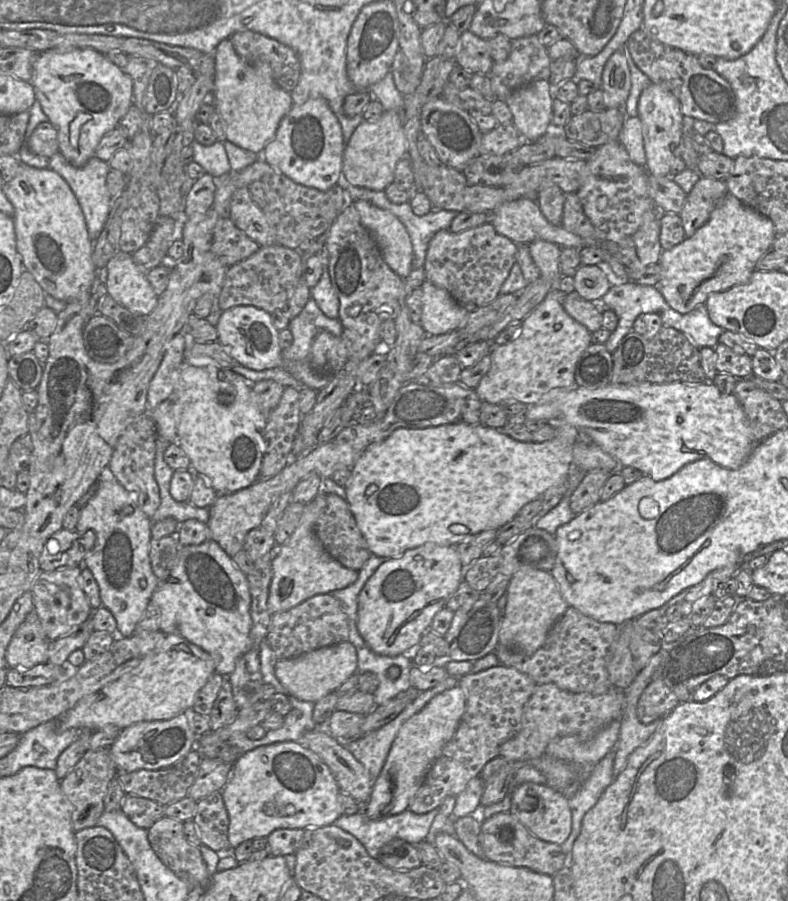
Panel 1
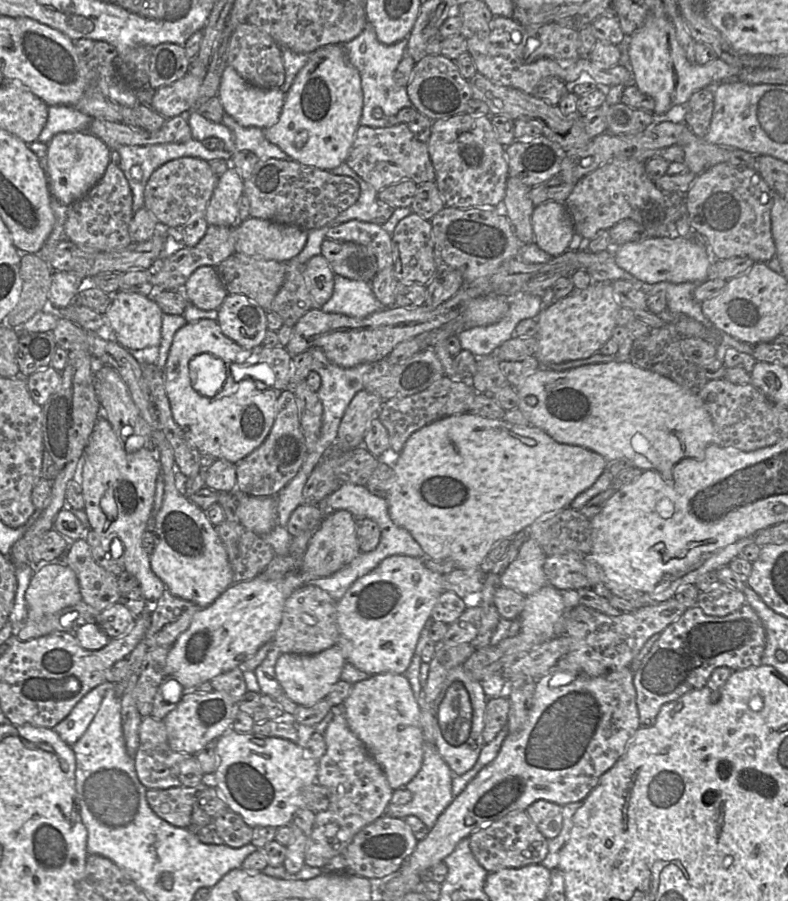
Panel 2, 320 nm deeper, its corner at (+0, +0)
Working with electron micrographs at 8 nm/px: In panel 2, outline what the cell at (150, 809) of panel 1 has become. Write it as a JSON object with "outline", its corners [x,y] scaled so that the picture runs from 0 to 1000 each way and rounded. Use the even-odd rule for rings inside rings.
{"outline":[[[261,865],[244,873],[187,876],[185,888],[206,910],[222,918],[241,919],[245,896],[265,871],[270,870],[266,865]]]}

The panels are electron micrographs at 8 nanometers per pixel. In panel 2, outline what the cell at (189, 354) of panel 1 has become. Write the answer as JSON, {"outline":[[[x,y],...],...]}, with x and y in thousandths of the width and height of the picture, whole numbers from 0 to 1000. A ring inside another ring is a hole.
{"outline":[[[327,384],[313,398],[315,406],[339,404],[348,414],[345,430],[354,434],[368,432],[368,410],[371,395],[360,384],[336,385]]]}

